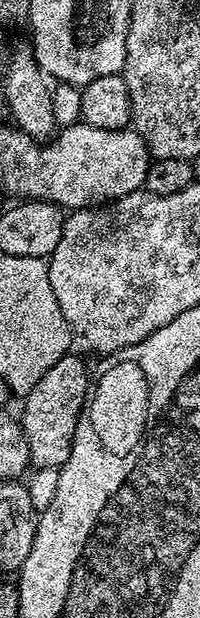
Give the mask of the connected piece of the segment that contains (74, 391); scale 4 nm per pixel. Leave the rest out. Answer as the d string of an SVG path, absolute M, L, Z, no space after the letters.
M66 354L35 382L31 391L24 393L25 405L19 413L19 423L25 436L30 465L39 469L60 469L70 456L71 442L75 438L75 426L81 417L81 409L91 392L89 368L74 354Z

